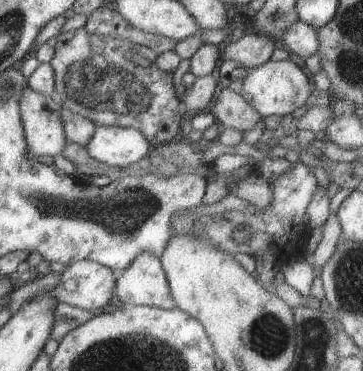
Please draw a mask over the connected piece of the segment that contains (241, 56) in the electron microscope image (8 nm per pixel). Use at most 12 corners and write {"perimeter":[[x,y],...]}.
{"perimeter":[[244,32],[224,48],[221,60],[248,70],[268,61],[274,40]]}

